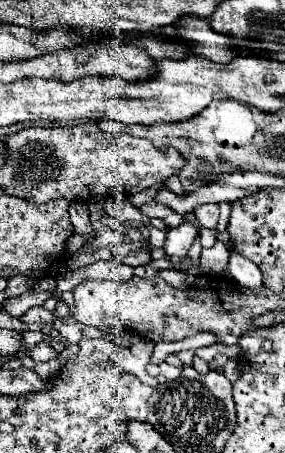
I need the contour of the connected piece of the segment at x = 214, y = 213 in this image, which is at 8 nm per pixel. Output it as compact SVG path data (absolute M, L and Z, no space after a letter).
M203 204L195 210L195 216L203 228L215 228L217 218L219 218L219 206L217 204Z

